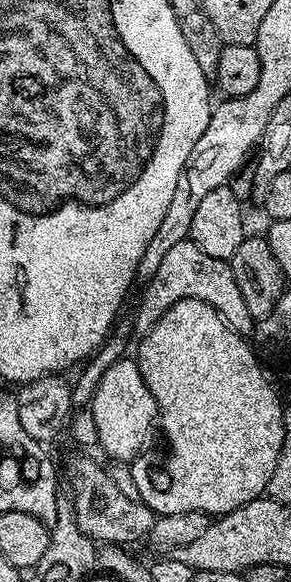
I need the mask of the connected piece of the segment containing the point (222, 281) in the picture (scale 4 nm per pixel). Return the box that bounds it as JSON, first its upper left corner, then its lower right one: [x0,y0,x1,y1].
[133,238,257,337]

